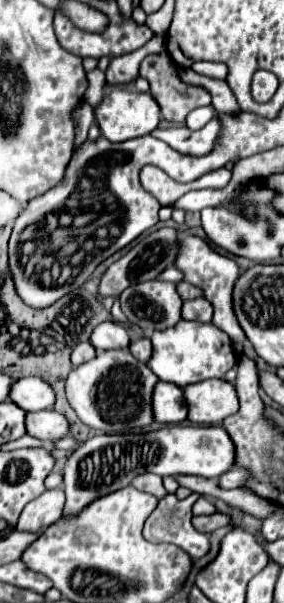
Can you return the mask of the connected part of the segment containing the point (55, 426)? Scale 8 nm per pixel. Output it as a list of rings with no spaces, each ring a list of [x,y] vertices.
[[[55,409],[27,413],[27,433],[43,441],[57,441],[69,435],[69,421]]]

